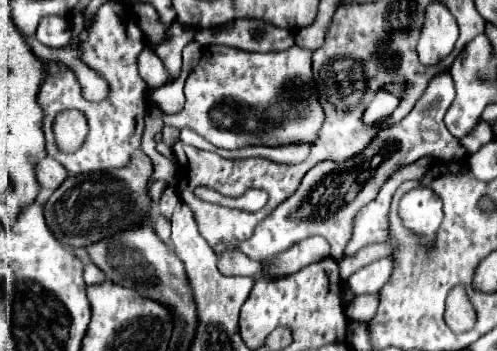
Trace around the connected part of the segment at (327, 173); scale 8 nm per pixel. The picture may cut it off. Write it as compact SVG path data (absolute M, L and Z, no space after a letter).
M444 70L430 80L430 86L424 90L422 98L406 118L394 126L378 128L376 138L370 142L370 146L366 146L366 150L354 158L348 158L346 162L324 160L310 168L298 190L278 204L274 212L256 226L254 234L242 244L242 252L250 260L264 262L290 250L294 244L306 238L324 236L332 246L332 258L342 258L344 246L352 236L352 220L356 212L376 198L382 184L398 168L424 156L432 156L438 162L458 162L469 156L468 151L446 130L442 120L452 104L450 98L454 98L454 84L450 72Z

